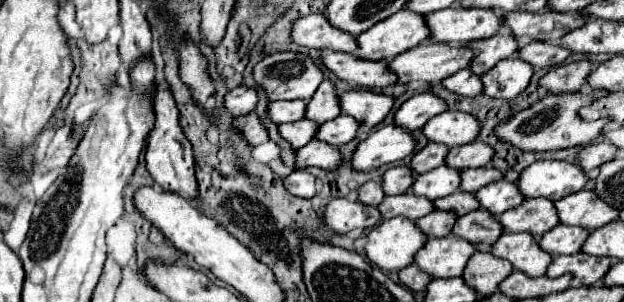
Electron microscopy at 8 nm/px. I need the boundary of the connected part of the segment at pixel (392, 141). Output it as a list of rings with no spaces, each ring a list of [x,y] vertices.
[[[383,126],[359,142],[351,156],[351,168],[357,172],[367,172],[397,160],[403,160],[413,152],[415,140],[407,130],[399,126]]]

